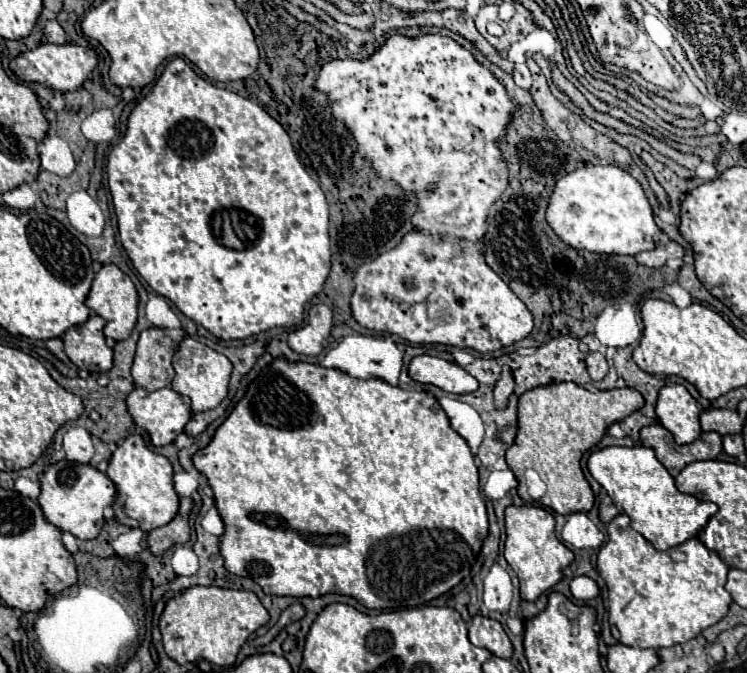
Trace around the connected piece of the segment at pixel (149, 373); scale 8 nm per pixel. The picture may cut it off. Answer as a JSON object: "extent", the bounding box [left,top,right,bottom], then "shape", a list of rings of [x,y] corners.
{"extent":[131,327,185,391],"shape":[[[151,327],[141,333],[131,371],[137,387],[155,391],[171,385],[175,377],[171,361],[183,337],[185,337],[183,329]]]}

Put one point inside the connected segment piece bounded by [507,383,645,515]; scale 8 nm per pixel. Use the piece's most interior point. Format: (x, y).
(558, 423)

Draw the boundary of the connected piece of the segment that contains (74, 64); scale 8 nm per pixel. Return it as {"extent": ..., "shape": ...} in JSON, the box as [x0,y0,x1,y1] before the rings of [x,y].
{"extent":[11,43,97,93],"shape":[[[45,43],[45,45],[39,45],[37,49],[33,51],[27,51],[27,53],[21,53],[19,57],[15,57],[11,61],[11,71],[21,79],[21,81],[27,81],[27,83],[41,83],[53,91],[61,91],[61,93],[67,93],[67,91],[77,91],[81,89],[83,81],[89,77],[89,73],[97,67],[97,57],[93,53],[89,53],[85,47],[79,47],[79,45],[73,45],[73,43],[67,43],[67,45],[53,45],[53,43]]]}

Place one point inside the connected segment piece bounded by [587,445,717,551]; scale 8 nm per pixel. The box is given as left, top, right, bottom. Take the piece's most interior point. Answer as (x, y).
(635, 480)

